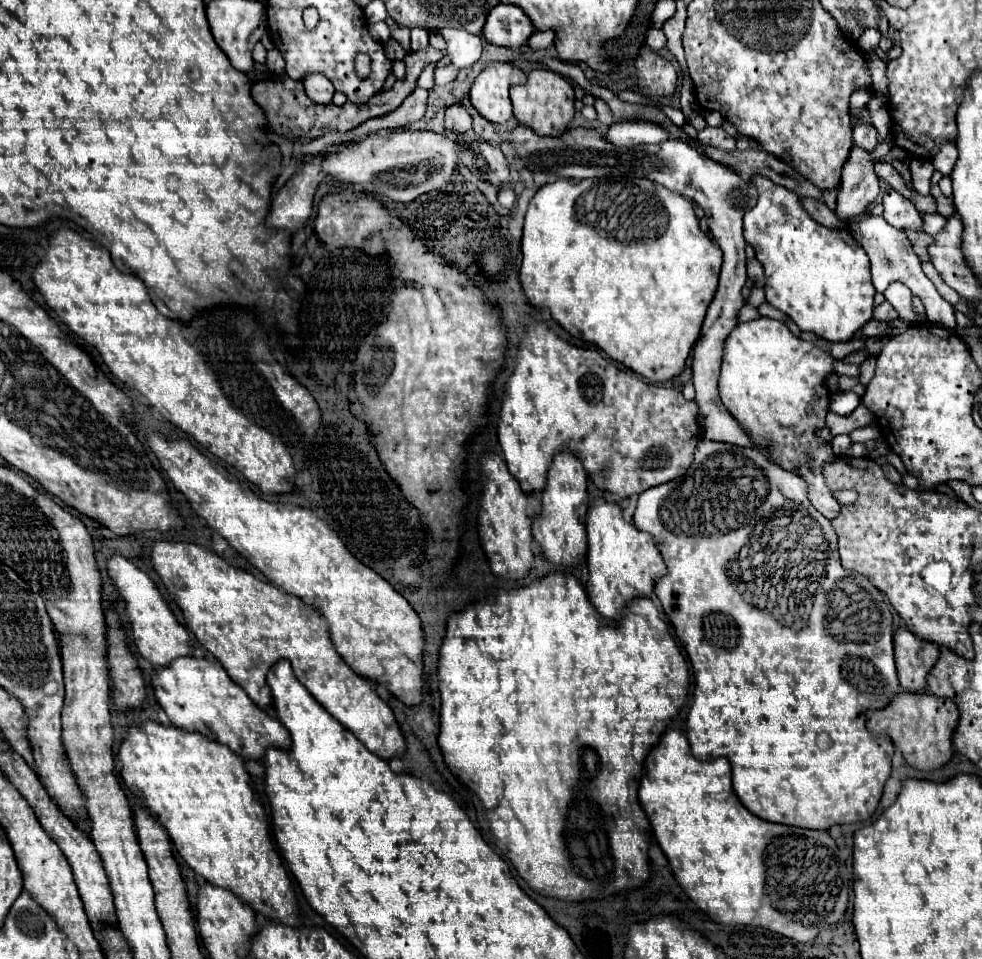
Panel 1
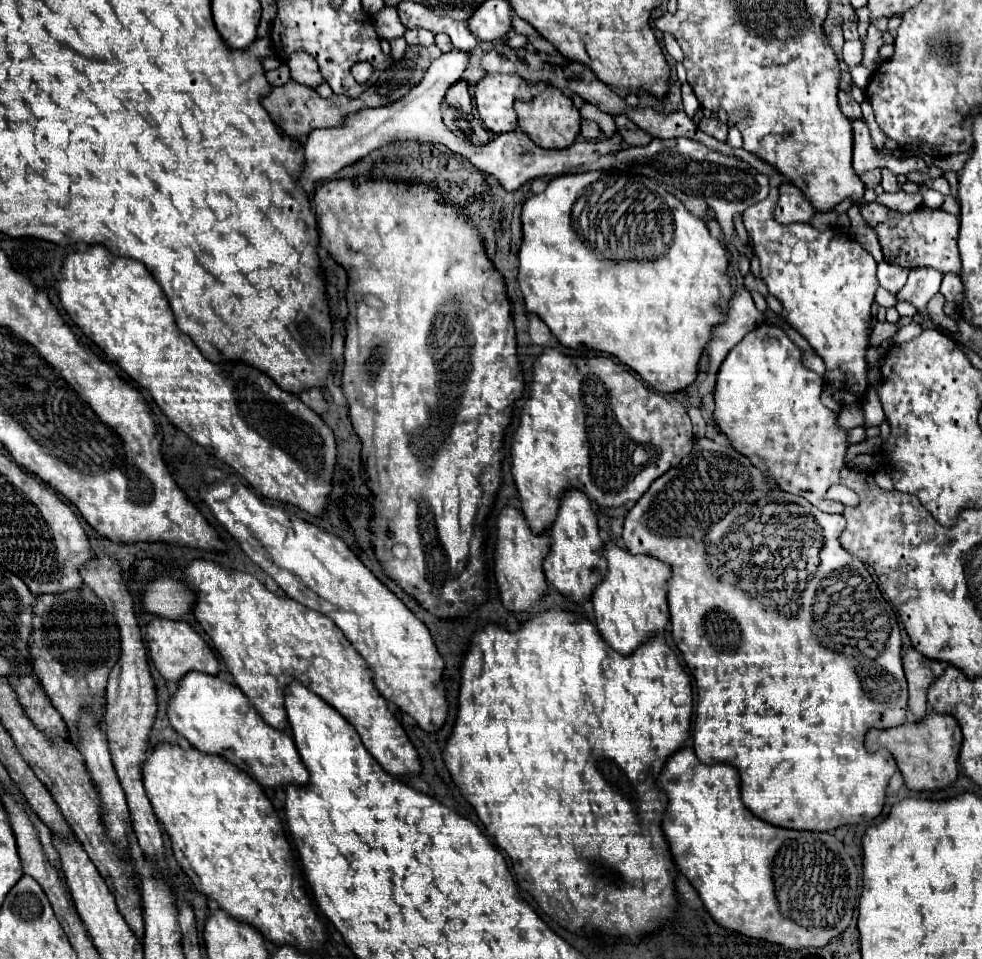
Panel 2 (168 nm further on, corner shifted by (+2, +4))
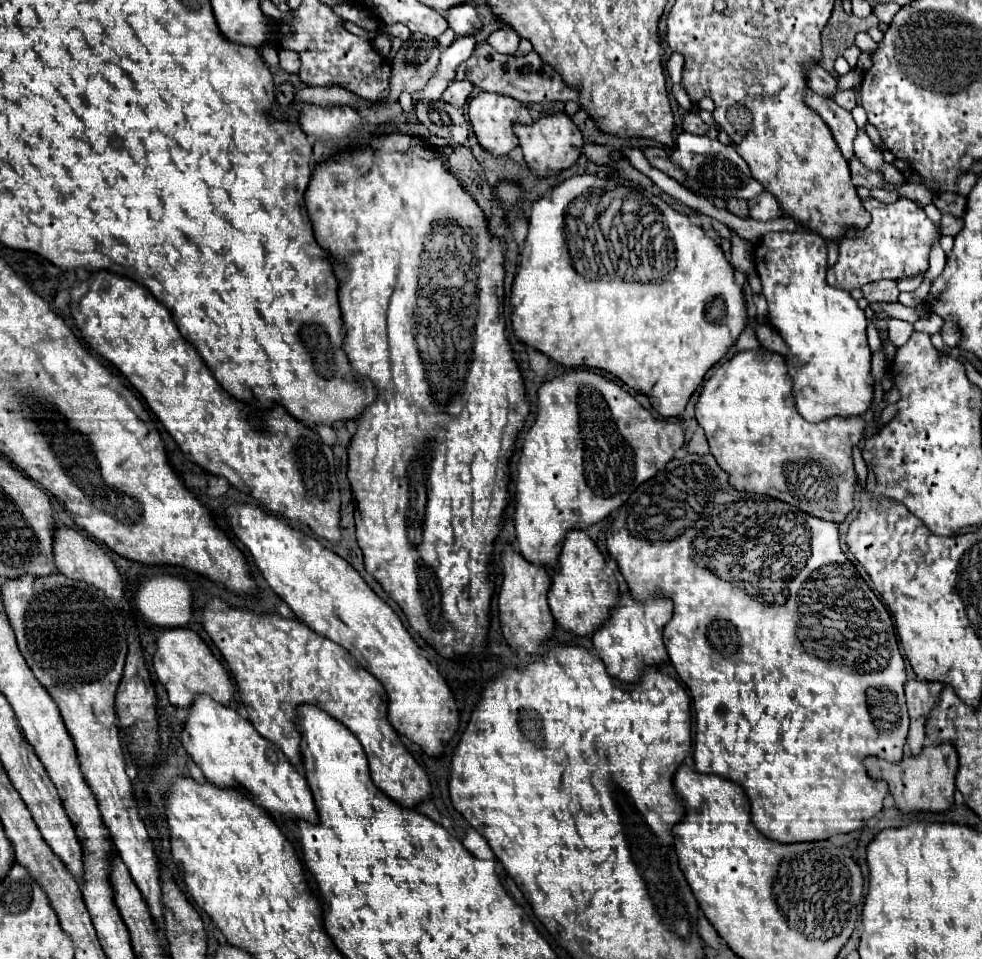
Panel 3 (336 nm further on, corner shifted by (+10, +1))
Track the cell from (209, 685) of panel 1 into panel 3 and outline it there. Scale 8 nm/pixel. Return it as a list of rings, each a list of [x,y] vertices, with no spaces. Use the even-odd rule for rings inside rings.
[[[196,695],[192,707],[188,707],[180,741],[208,781],[242,789],[256,805],[268,809],[270,815],[316,823],[318,813],[304,775],[292,767],[274,743],[260,737],[254,725],[240,717],[236,709],[216,703],[210,695]]]

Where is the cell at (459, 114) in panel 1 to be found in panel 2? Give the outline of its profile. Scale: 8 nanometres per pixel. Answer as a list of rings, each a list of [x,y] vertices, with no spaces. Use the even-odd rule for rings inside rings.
[[[466,80],[456,82],[446,92],[446,102],[450,106],[456,106],[460,112],[470,112],[472,110],[472,98],[470,98],[470,92],[468,92],[468,82]]]

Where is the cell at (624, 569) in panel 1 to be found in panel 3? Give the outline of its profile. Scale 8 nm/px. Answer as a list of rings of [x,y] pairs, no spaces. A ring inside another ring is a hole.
[[[630,589],[618,595],[616,605],[610,609],[608,619],[594,631],[592,643],[598,657],[604,661],[608,673],[620,681],[636,683],[644,665],[658,665],[668,657],[662,643],[662,629],[672,617],[672,601],[666,595],[654,595],[648,601],[632,597]]]

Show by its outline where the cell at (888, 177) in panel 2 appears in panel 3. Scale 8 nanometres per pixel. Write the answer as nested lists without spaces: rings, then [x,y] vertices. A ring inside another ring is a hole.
[[[860,131],[858,137],[854,139],[854,153],[856,153],[856,159],[870,171],[876,171],[880,173],[882,171],[882,165],[884,165],[884,157],[882,157],[882,151],[870,141],[870,137]]]

